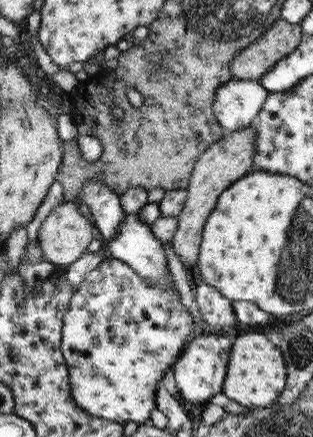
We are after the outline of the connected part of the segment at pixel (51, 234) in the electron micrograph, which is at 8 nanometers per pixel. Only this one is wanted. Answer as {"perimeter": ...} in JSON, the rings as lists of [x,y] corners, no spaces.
{"perimeter":[[[72,201],[54,208],[41,227],[38,241],[44,258],[63,268],[84,255],[94,238],[90,220],[82,216],[78,204]]]}

